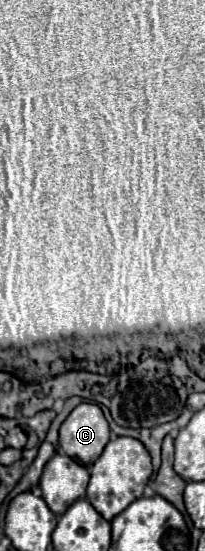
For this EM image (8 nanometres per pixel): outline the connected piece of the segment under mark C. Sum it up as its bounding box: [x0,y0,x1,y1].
[60,403,110,465]

